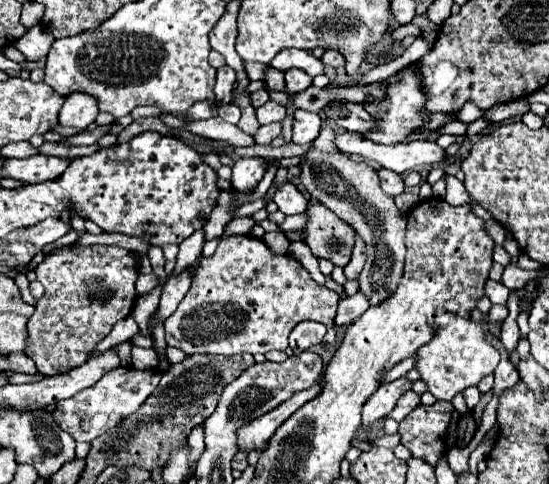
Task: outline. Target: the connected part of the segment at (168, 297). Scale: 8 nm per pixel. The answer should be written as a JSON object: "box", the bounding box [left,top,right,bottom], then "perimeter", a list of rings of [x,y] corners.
{"box":[150,270,190,326],"perimeter":[[[184,270],[182,274],[178,276],[170,276],[164,290],[162,290],[162,298],[160,298],[160,306],[158,306],[158,312],[156,316],[152,316],[150,324],[154,326],[156,320],[166,320],[180,304],[180,300],[184,298],[184,294],[188,292],[190,288],[190,276],[188,276],[188,270]]]}

